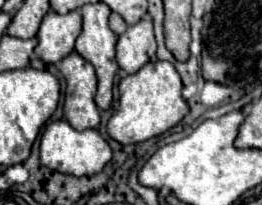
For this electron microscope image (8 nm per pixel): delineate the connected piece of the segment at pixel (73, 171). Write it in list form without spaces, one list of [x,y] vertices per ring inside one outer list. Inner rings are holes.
[[[56,120],[46,126],[40,140],[40,162],[56,172],[70,176],[92,176],[98,174],[112,158],[112,150],[108,142],[100,136],[98,130],[76,130],[66,120]]]

